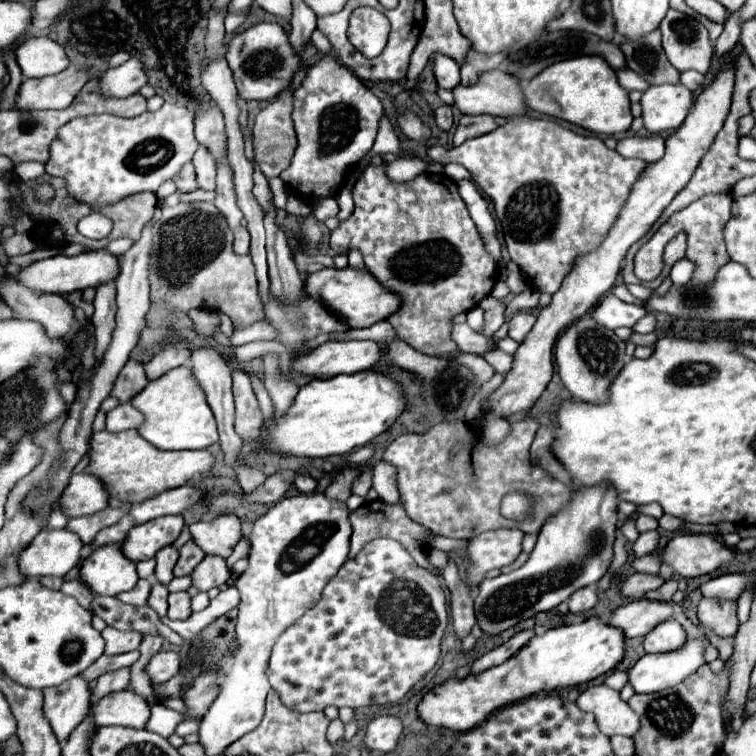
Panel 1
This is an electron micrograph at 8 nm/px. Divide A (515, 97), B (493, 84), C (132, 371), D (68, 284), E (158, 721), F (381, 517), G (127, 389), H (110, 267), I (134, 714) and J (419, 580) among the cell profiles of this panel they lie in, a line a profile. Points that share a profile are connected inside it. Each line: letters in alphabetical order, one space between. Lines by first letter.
A B
C G
D H
E
F
I
J

